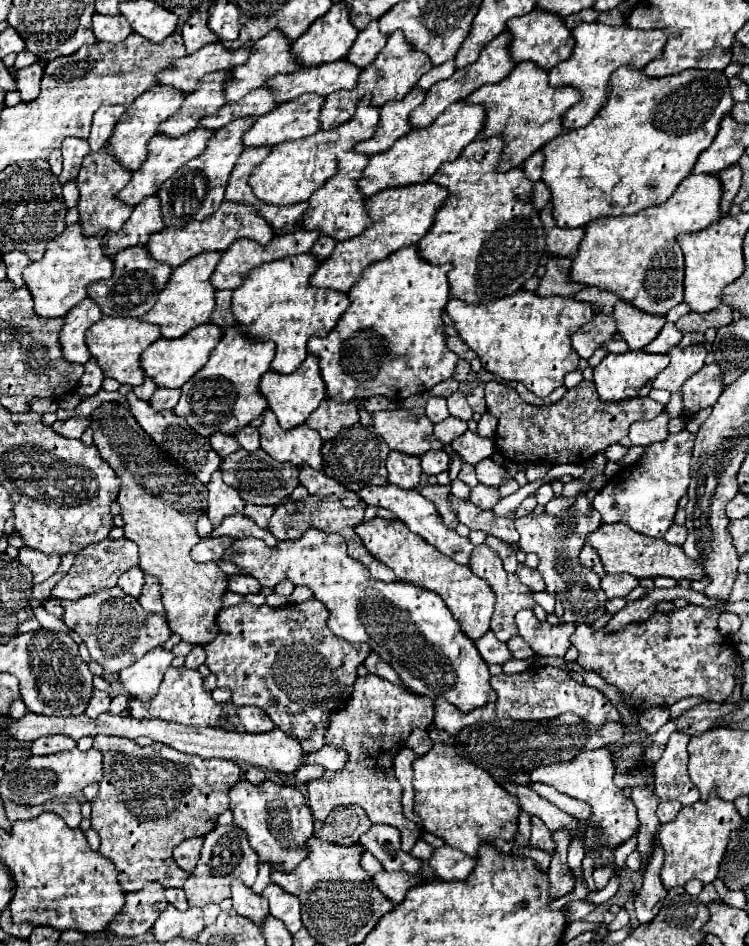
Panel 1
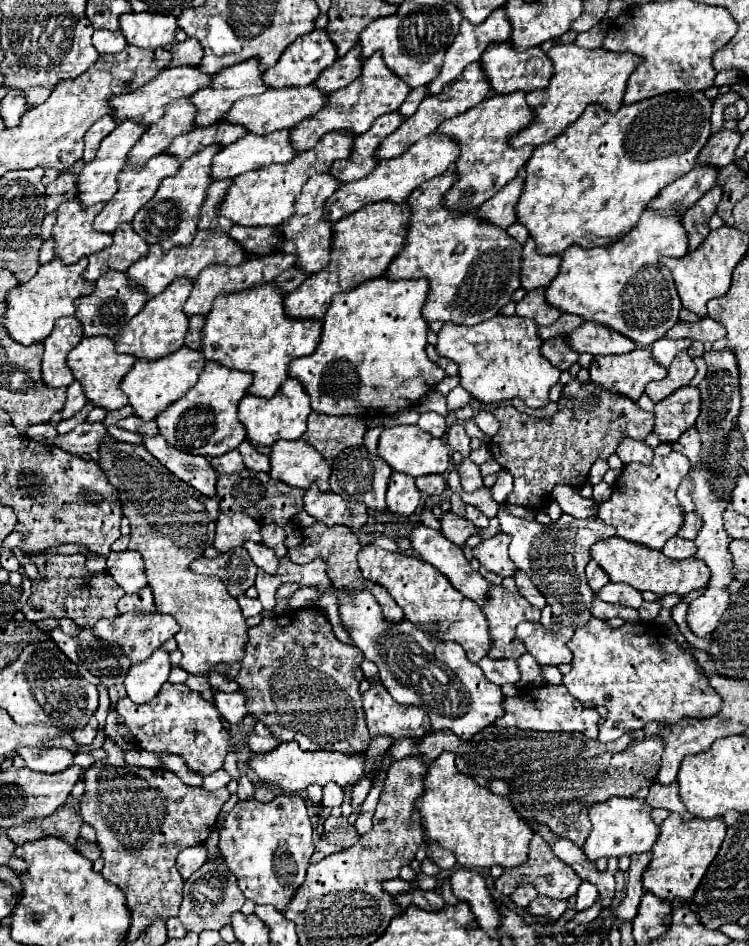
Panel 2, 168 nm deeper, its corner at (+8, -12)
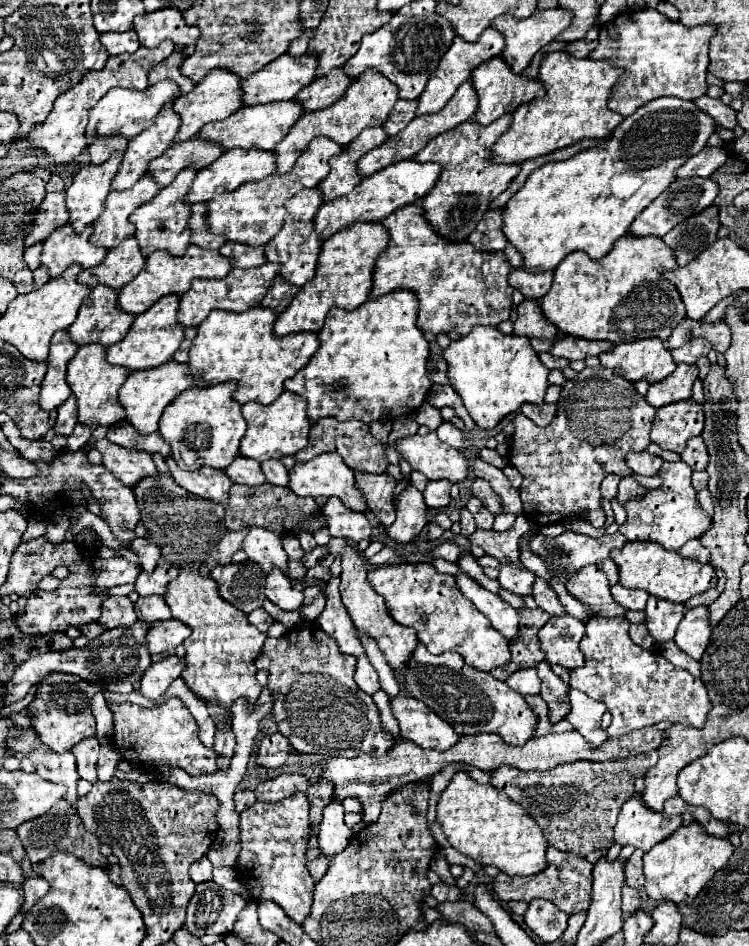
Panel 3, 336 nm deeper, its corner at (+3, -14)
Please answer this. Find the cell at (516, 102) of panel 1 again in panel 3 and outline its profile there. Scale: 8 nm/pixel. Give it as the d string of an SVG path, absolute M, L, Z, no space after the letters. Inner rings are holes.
M503 114L501 118L497 118L487 126L481 126L475 120L467 120L457 128L429 140L429 144L415 156L419 162L433 160L443 166L441 178L437 180L433 190L423 198L423 208L425 208L425 218L447 240L465 240L475 230L475 226L487 212L489 204L501 192L505 192L509 182L521 172L523 164L493 162L493 154L491 154L493 144L497 142L499 136L503 136L509 130L511 122L513 122L513 114Z

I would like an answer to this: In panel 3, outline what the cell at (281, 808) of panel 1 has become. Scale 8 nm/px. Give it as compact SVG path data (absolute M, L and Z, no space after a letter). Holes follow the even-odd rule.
M303 792L285 798L279 804L255 802L239 814L239 870L245 886L251 890L255 902L273 900L285 914L301 924L309 916L313 902L313 878L307 870L307 850L311 838L309 800Z

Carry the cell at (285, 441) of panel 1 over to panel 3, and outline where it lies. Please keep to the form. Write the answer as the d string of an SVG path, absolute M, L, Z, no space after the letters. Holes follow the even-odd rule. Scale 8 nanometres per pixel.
M321 454L321 456L315 456L313 460L307 460L307 462L295 462L295 466L289 470L289 488L297 496L313 496L313 498L337 496L351 510L357 510L357 512L367 510L365 498L355 488L353 472L337 454Z

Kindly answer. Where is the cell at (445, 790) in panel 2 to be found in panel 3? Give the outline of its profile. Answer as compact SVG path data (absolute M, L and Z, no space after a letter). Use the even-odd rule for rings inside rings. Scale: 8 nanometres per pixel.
M457 772L437 804L437 822L449 844L483 866L497 866L507 876L533 876L545 868L547 840L527 812L491 784L483 786Z

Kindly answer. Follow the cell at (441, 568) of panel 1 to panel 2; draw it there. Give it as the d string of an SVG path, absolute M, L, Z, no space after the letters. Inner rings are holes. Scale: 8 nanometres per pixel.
M364 546L358 554L358 564L364 580L384 586L396 604L404 610L404 618L426 634L436 632L440 642L458 642L466 658L478 664L492 648L492 636L488 634L488 622L480 606L470 598L464 598L434 566L424 560L416 560L398 552L388 552L378 546Z

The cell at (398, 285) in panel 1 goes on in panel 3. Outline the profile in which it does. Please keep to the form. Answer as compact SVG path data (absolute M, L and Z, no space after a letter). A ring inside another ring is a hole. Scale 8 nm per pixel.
M393 290L379 298L369 298L355 310L331 308L325 326L319 332L319 350L313 354L309 364L301 368L293 378L285 380L285 388L303 396L307 400L307 416L311 422L333 416L337 420L361 420L371 424L375 420L395 420L399 416L411 414L419 408L433 382L429 378L429 342L417 328L419 300L415 292Z

